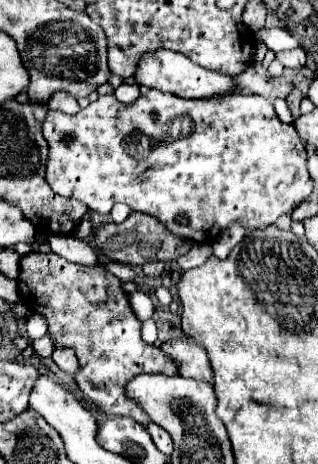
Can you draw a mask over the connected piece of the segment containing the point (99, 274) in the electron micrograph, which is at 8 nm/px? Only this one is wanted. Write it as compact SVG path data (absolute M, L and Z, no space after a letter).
M26 254L20 258L20 276L18 276L18 290L22 292L22 302L48 322L48 336L56 348L72 348L80 362L80 372L76 374L76 382L80 390L94 402L102 412L112 416L132 416L136 422L146 424L148 416L142 412L138 404L124 396L124 388L128 380L138 374L162 372L162 374L178 374L174 362L170 362L160 350L146 344L140 338L142 322L136 318L126 292L122 290L122 282L104 270L104 266L80 266L68 260L60 260L56 254Z

